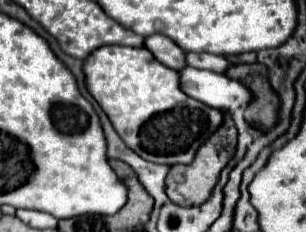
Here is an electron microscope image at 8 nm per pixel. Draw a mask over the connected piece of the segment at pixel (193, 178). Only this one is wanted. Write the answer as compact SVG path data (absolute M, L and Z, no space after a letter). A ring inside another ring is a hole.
M225 113L223 125L199 147L193 163L191 165L175 165L169 169L169 175L165 181L165 193L169 195L169 199L183 207L201 205L203 201L207 201L207 197L211 197L211 189L215 187L215 181L219 179L221 169L233 159L235 147L237 147L237 129L235 129L231 117Z

